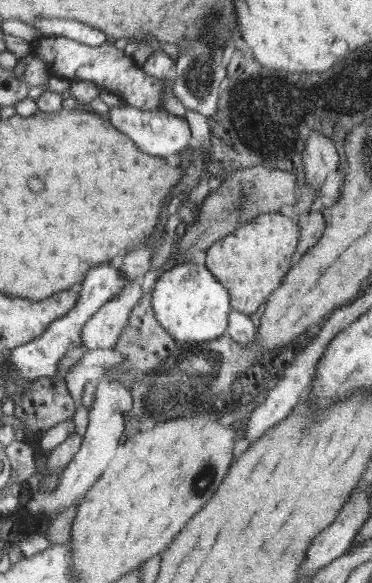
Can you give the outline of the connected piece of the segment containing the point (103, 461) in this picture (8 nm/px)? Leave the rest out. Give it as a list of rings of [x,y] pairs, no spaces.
[[[103,379],[96,384],[95,404],[93,404],[88,414],[89,422],[86,433],[81,440],[81,447],[71,462],[63,469],[57,490],[53,490],[53,492],[38,492],[23,501],[24,509],[30,512],[30,516],[33,518],[53,520],[61,511],[71,505],[73,506],[75,502],[80,502],[91,490],[91,487],[101,478],[116,454],[116,450],[120,445],[119,442],[121,442],[121,436],[123,436],[123,430],[125,430],[125,423],[127,422],[124,414],[131,410],[133,398],[131,398],[130,390],[127,390],[117,380]]]

